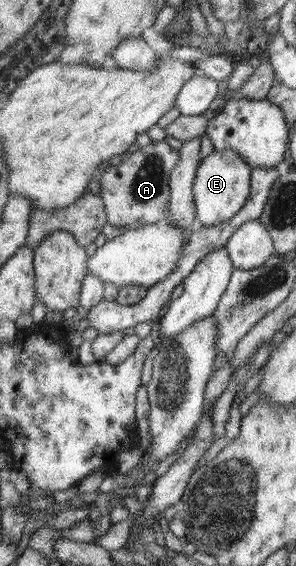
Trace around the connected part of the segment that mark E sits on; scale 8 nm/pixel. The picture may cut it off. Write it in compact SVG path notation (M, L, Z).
M213 150L210 155L202 159L195 171L193 181L194 202L196 205L196 219L198 225L205 227L231 219L243 207L250 194L250 180L252 167L237 151Z

